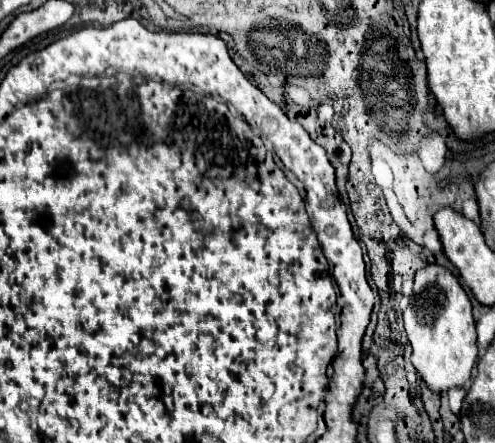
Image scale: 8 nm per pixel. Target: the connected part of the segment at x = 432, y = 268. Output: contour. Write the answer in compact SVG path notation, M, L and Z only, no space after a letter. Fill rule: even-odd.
M429 264L415 274L411 304L403 312L407 338L413 346L411 364L431 392L443 394L449 388L467 386L479 356L471 302L457 278L443 266Z

